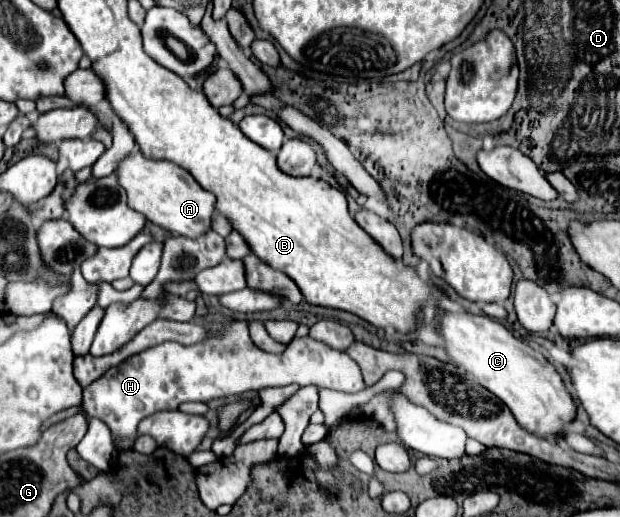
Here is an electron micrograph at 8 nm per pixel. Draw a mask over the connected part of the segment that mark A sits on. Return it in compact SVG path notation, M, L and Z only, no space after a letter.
M133 150L115 166L117 182L127 192L129 208L143 214L149 222L169 230L177 236L195 238L209 232L209 220L215 212L215 196L203 190L187 170L173 166L167 160L153 160L143 156L139 150Z

